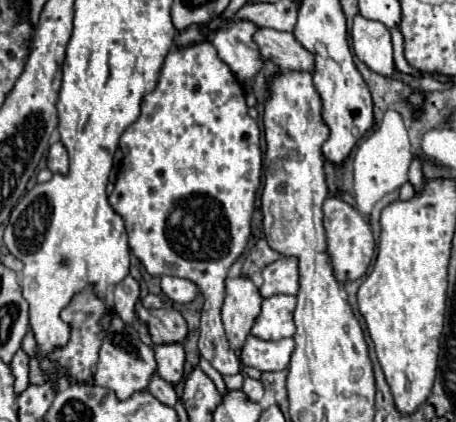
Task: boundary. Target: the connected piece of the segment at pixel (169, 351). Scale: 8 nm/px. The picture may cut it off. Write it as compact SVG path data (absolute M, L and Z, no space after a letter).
M161 344L155 346L157 358L157 372L169 384L179 384L183 380L183 366L185 366L185 352L181 344Z

